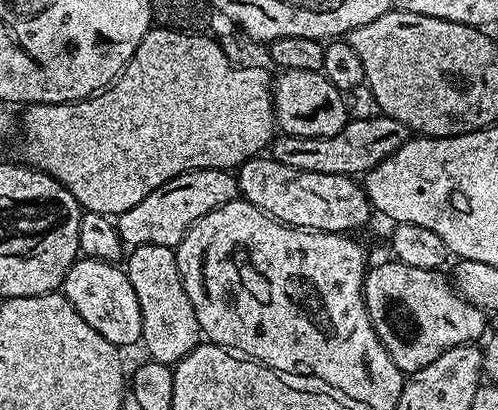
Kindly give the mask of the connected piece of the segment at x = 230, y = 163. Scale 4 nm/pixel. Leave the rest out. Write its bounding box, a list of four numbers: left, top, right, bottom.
[24,28,278,216]

